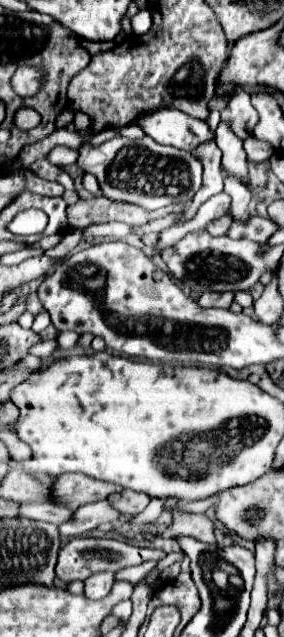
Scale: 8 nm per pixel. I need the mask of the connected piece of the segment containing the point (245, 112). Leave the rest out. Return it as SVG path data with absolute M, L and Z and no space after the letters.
M244 88L234 90L228 112L222 112L222 118L232 124L232 130L240 138L246 138L252 134L252 128L256 126L256 110L252 108L248 100L248 92Z

